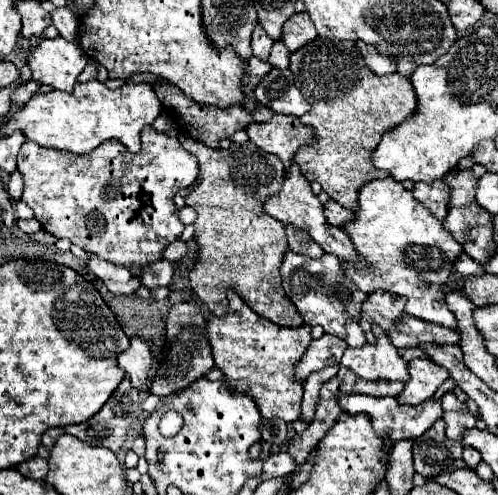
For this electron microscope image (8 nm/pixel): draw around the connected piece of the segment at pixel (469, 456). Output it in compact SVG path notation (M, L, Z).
M465 446L465 448L463 448L463 460L467 462L467 466L469 466L471 470L475 470L475 468L477 468L477 464L481 462L481 454L479 454L475 448Z

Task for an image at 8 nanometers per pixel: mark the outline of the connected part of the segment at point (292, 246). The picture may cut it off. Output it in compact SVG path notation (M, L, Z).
M286 225L286 234L289 250L295 254L305 254L309 258L319 258L323 254L323 250L309 238L303 236L303 230L297 230L295 226Z

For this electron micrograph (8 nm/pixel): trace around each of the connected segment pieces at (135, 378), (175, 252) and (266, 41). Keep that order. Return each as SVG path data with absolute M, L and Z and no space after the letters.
M131 338L131 346L127 348L127 352L121 352L117 358L119 358L119 368L127 374L133 388L145 390L149 380L149 370L153 366L153 352L149 350L149 346L139 338Z
M177 240L177 242L173 242L165 252L163 252L163 258L165 260L181 260L185 254L189 252L189 246L187 246L187 242L183 242L183 240Z
M257 24L255 30L253 30L253 38L251 38L251 50L253 50L253 56L261 58L261 60L267 60L269 58L269 52L271 52L271 46L273 46L273 40L263 32L263 28Z

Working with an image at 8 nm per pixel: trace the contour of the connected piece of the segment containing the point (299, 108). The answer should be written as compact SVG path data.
M273 68L269 74L265 74L255 88L255 98L259 104L269 106L273 112L279 114L303 116L311 108L303 100L301 92L295 88L289 68L287 70Z

